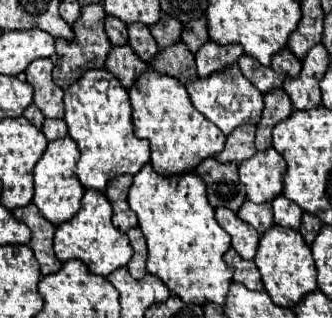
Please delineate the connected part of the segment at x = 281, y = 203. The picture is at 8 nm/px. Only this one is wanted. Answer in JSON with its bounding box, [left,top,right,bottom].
[271,196,303,230]

